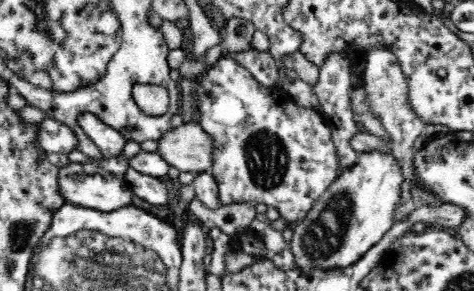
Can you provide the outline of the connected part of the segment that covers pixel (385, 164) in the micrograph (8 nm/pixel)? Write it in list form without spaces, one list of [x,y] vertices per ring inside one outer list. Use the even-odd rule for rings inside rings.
[[[377,150],[360,152],[357,161],[350,168],[341,169],[330,188],[315,200],[309,213],[291,226],[293,237],[289,245],[297,267],[304,270],[346,268],[358,262],[394,224],[395,209],[401,197],[401,185],[403,174],[395,156]]]

